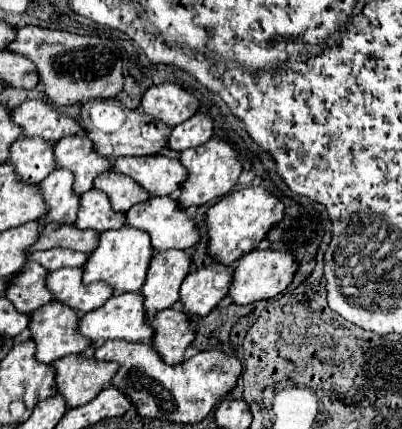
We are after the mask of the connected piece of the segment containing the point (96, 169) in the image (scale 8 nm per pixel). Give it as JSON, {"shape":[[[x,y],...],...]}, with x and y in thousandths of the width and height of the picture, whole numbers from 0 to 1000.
{"shape":[[[206,312],[152,322],[147,331],[137,331],[132,359],[142,392],[167,392],[182,401],[182,448],[192,457],[226,443],[231,415],[276,392],[276,378],[266,368],[236,364],[231,336],[221,336]]]}

